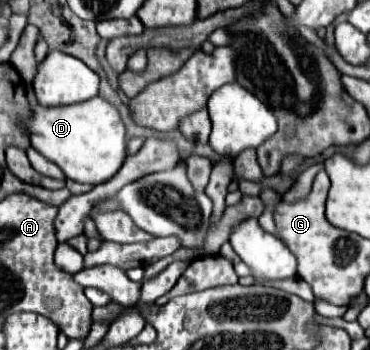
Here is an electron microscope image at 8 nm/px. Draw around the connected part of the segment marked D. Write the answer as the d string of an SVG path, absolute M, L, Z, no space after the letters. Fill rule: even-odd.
M93 97L73 107L33 107L33 115L25 121L31 145L47 159L57 163L67 179L77 183L99 185L109 181L127 159L127 129L115 105L101 97Z

